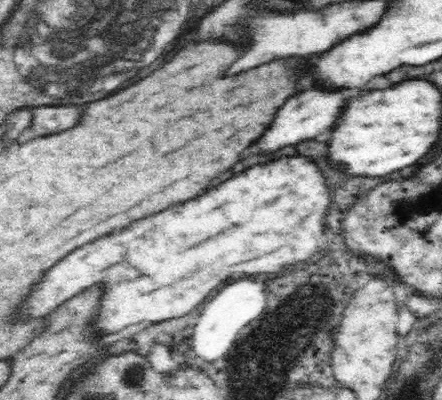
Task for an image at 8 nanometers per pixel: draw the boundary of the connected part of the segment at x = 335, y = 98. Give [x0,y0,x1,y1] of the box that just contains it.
[255,90,347,154]

